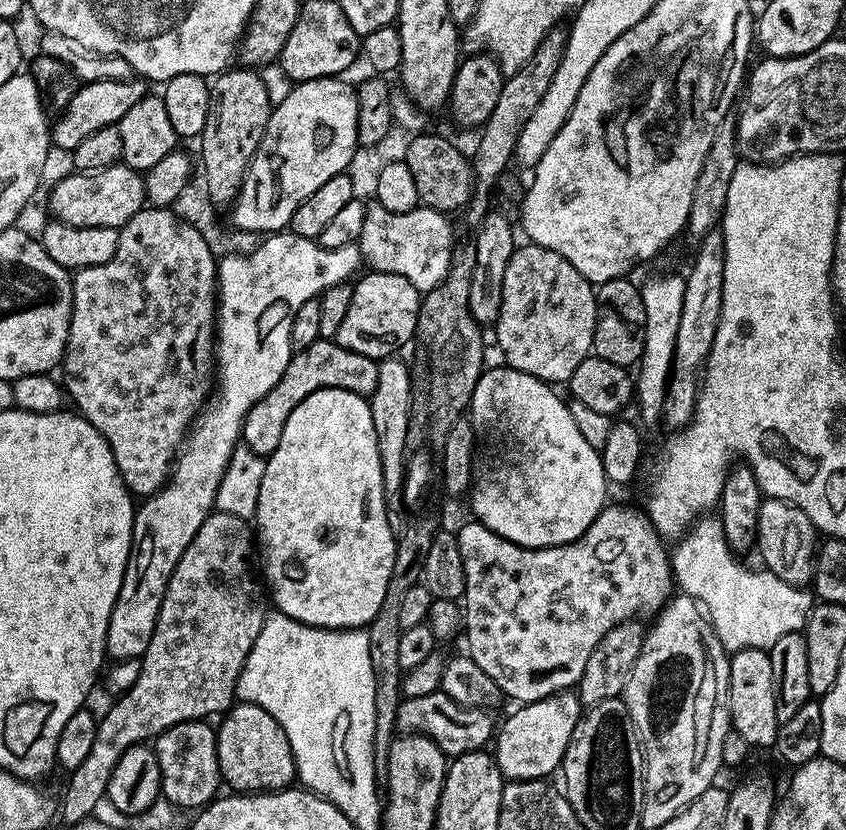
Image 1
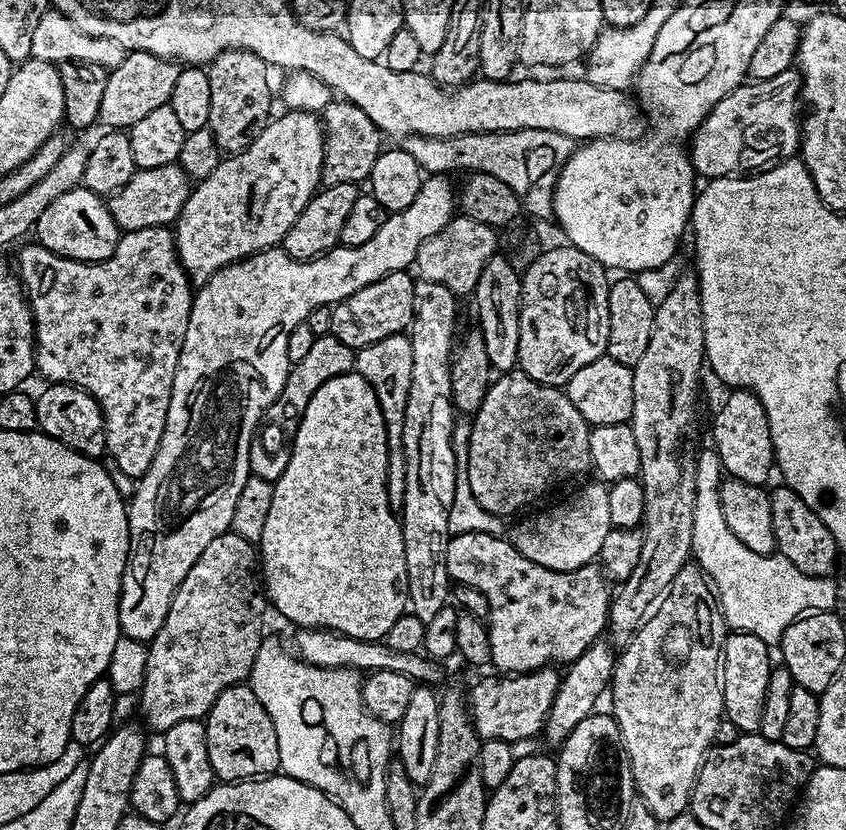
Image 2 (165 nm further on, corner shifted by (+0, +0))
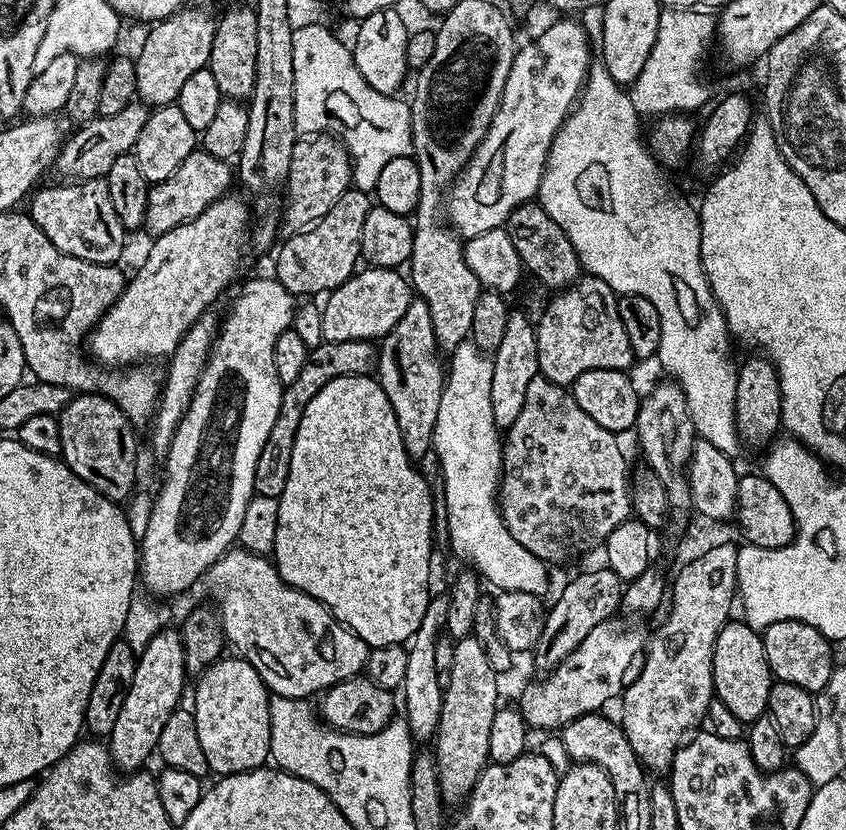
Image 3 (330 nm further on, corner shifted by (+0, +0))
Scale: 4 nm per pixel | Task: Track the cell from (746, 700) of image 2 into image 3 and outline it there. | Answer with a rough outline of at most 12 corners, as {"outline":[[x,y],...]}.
{"outline":[[729,619],[714,642],[715,699],[767,713],[774,677],[761,633]]}

